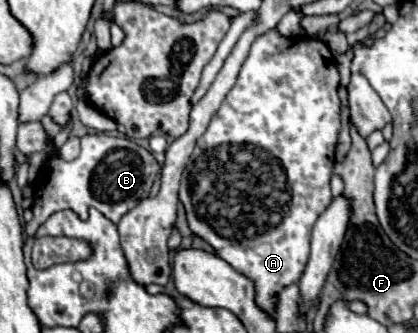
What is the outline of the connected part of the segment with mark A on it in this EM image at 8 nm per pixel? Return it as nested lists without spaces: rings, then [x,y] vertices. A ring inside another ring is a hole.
[[[277,28],[265,32],[261,38],[257,38],[249,50],[249,56],[245,60],[245,64],[241,66],[241,72],[237,76],[235,86],[229,90],[229,94],[225,96],[221,108],[217,110],[217,114],[211,118],[207,132],[197,140],[197,146],[183,170],[183,178],[181,178],[181,188],[179,188],[179,200],[185,206],[187,212],[187,222],[193,234],[201,236],[205,242],[209,242],[215,250],[217,256],[221,256],[225,262],[229,262],[237,272],[241,272],[243,276],[247,276],[253,284],[255,284],[255,302],[261,310],[265,310],[269,316],[275,314],[275,304],[277,304],[277,294],[289,286],[299,282],[305,264],[309,260],[309,238],[311,238],[311,228],[317,222],[321,210],[325,210],[325,206],[329,206],[329,202],[333,200],[331,196],[331,172],[335,164],[335,144],[337,144],[337,134],[341,130],[341,102],[337,96],[337,88],[339,88],[339,72],[335,66],[335,58],[331,54],[331,50],[327,48],[325,42],[315,40],[315,38],[287,38],[283,34],[279,34]]]

